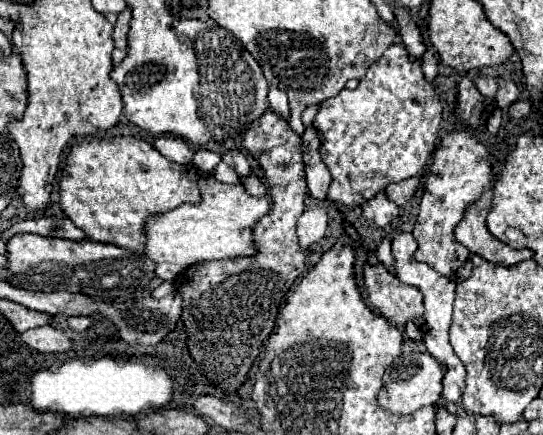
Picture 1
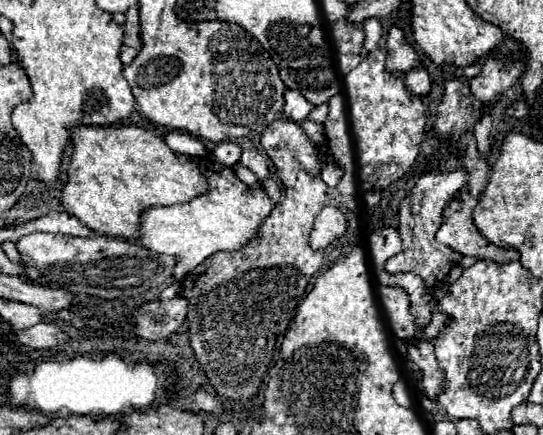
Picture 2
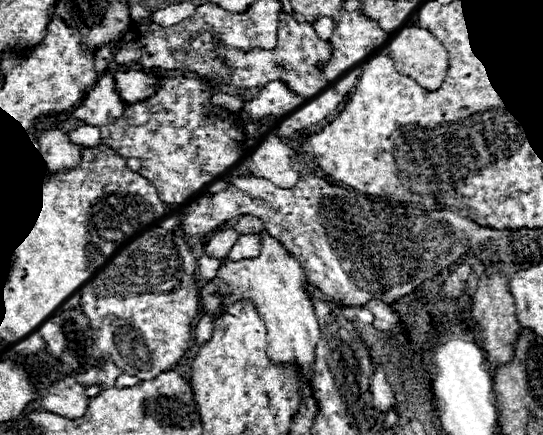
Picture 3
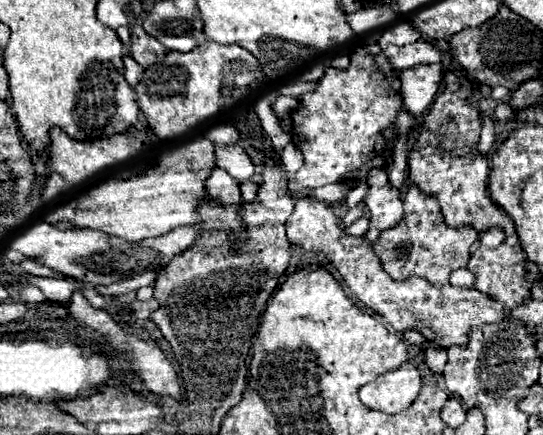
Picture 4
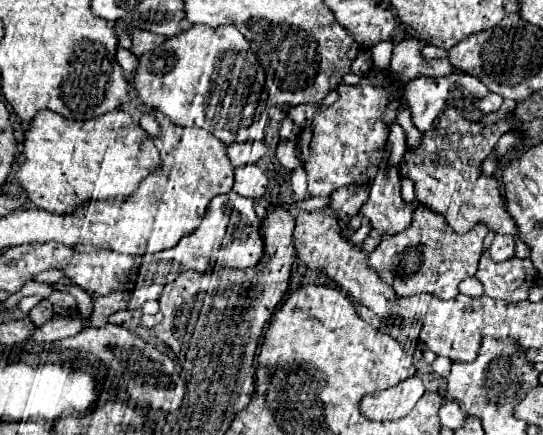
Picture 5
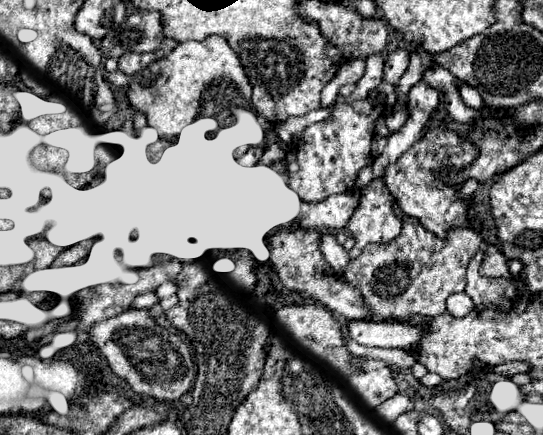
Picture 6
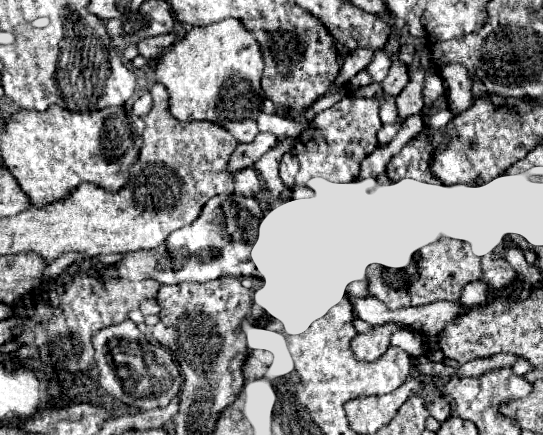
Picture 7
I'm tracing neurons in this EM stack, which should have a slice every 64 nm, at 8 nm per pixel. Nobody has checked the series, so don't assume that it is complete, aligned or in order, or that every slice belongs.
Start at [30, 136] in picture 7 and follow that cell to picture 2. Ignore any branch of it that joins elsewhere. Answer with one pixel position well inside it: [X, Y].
[117, 171]

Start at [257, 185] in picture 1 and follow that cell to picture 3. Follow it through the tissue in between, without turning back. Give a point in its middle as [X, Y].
[249, 223]

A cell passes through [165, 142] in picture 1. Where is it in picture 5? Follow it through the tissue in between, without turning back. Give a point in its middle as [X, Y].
[148, 121]

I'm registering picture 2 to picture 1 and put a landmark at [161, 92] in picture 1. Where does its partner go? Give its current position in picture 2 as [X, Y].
[172, 89]

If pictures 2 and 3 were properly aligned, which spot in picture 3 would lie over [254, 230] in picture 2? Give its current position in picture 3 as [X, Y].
[286, 241]

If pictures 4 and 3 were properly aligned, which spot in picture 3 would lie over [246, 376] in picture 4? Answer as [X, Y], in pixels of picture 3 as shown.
[435, 207]

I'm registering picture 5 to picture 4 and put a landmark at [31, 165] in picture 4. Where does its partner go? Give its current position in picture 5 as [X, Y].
[20, 148]

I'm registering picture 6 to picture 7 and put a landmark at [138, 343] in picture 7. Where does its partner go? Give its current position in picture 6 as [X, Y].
[151, 329]

